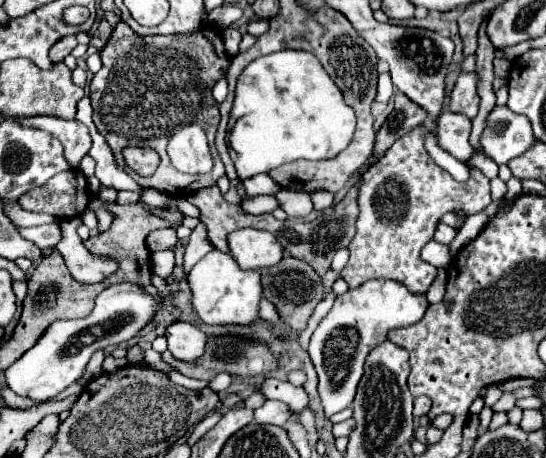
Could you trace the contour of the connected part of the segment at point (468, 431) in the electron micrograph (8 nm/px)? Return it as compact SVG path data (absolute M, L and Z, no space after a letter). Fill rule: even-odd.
M471 415L465 429L463 429L463 437L473 441L477 435L479 435L479 415Z

